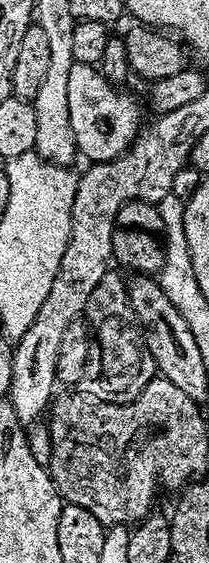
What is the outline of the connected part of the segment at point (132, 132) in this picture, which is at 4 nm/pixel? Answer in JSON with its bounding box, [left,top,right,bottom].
[70,65,142,162]

